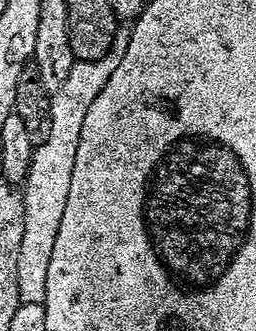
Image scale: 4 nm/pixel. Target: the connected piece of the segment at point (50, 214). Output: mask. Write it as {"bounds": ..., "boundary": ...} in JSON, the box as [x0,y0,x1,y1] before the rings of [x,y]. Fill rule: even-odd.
{"bounds":[17,58,115,304],"boundary":[[[111,58],[97,61],[76,60],[75,65],[69,70],[69,78],[65,78],[63,85],[51,93],[51,121],[49,122],[49,138],[45,138],[43,144],[36,144],[31,150],[31,161],[29,162],[29,174],[21,185],[23,201],[25,202],[25,235],[21,238],[21,254],[17,254],[17,290],[19,291],[20,304],[42,304],[45,298],[45,274],[49,274],[49,257],[53,254],[53,245],[57,242],[57,229],[61,227],[61,217],[65,215],[65,201],[69,198],[69,181],[73,178],[73,158],[77,158],[77,144],[81,138],[81,125],[85,122],[85,110],[89,110],[89,105],[93,103],[93,98],[101,94],[101,86],[109,82],[109,74],[113,74],[115,60]]]}

